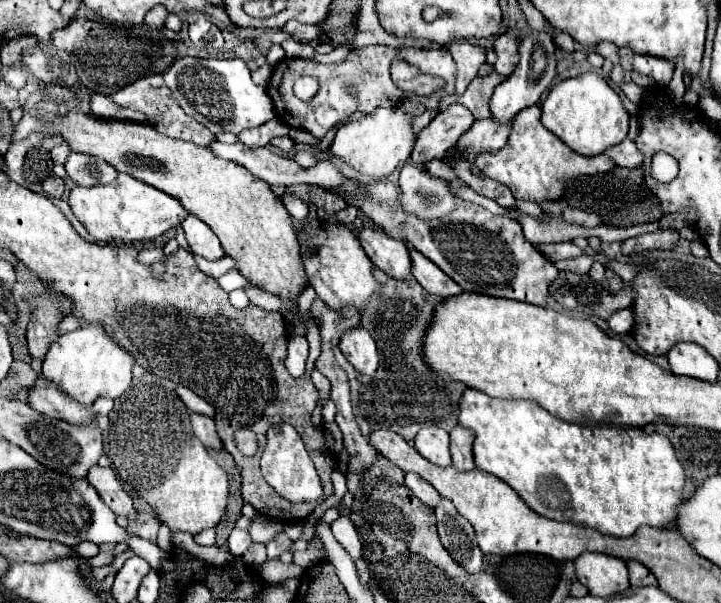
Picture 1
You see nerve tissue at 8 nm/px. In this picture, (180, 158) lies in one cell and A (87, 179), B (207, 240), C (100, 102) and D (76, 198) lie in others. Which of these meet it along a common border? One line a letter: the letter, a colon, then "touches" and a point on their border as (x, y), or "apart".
A: touches (96, 156)
B: touches (211, 229)
C: touches (117, 120)
D: touches (156, 188)

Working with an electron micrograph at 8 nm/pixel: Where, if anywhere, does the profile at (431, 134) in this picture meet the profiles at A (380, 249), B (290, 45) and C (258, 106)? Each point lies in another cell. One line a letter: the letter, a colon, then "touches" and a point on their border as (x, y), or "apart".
A: apart
B: apart
C: apart

